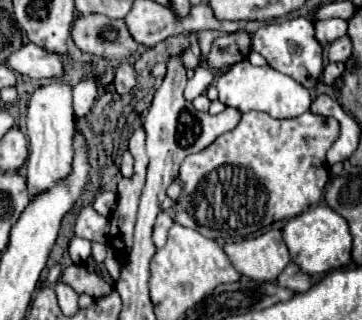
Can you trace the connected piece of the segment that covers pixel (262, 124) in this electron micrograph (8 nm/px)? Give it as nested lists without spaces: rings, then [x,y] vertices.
[[[247,112],[239,124],[219,136],[209,148],[191,154],[179,168],[181,196],[175,204],[175,222],[199,230],[207,238],[237,240],[239,236],[255,236],[267,230],[277,220],[287,220],[323,200],[323,190],[329,182],[325,154],[339,136],[339,124],[333,118],[305,112],[297,118],[271,118],[265,112]]]

